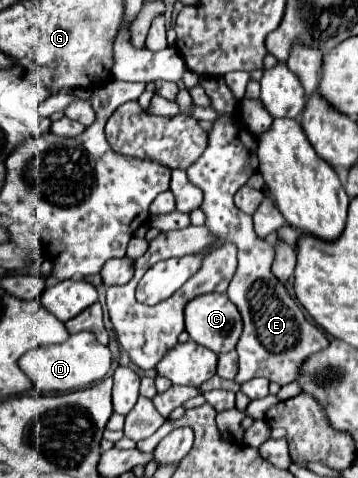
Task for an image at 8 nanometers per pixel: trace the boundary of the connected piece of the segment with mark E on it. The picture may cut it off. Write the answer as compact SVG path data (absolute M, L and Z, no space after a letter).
M201 79L201 87L213 99L213 109L221 117L213 123L213 131L209 133L207 151L199 157L199 163L193 163L187 169L187 175L189 175L189 181L193 185L197 185L205 193L205 199L203 199L203 205L201 205L201 209L207 215L207 223L205 225L211 229L213 235L217 235L217 239L221 243L231 241L239 249L239 267L237 267L237 273L235 273L235 277L231 281L231 289L227 291L229 299L237 305L237 309L239 309L239 313L243 317L243 325L245 325L243 333L239 337L239 343L237 343L239 373L237 373L235 381L237 383L245 383L245 381L249 381L253 377L267 377L269 381L275 381L279 385L287 385L287 383L297 381L301 365L313 353L329 347L329 339L327 339L327 335L317 325L309 323L309 319L305 317L305 309L301 307L301 303L295 297L289 297L285 285L271 273L271 263L275 259L273 245L269 245L265 239L257 237L257 233L253 231L253 219L251 219L251 215L239 211L235 207L235 203L233 203L233 195L243 185L243 179L247 183L247 179L253 173L257 173L257 167L259 167L259 161L257 161L257 139L247 131L247 127L245 127L245 133L243 133L241 123L235 119L235 113L237 113L237 107L239 107L237 99L233 97L231 89L225 85L223 79Z

